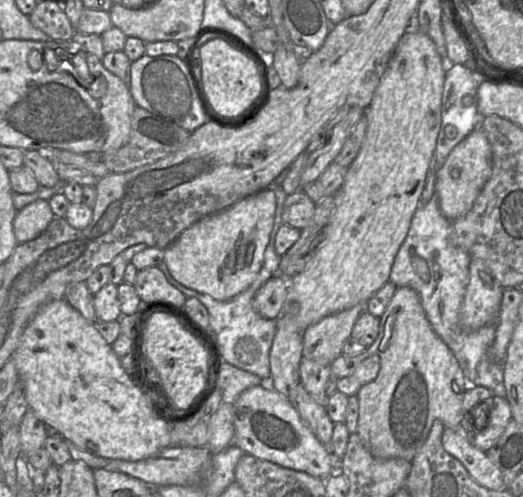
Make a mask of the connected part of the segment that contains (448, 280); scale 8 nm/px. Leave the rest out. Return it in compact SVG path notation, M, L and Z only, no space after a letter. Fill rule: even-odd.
M434 191L430 201L415 211L407 236L394 259L389 281L397 287L410 287L418 293L429 323L456 357L469 386L484 386L490 389L493 396L506 398L503 362L494 362L488 357L488 348L495 338L496 323L476 330L465 330L459 322L459 311L469 281L470 259L467 252L452 244L452 221L441 213ZM413 254L426 261L428 281L415 272L411 264Z

